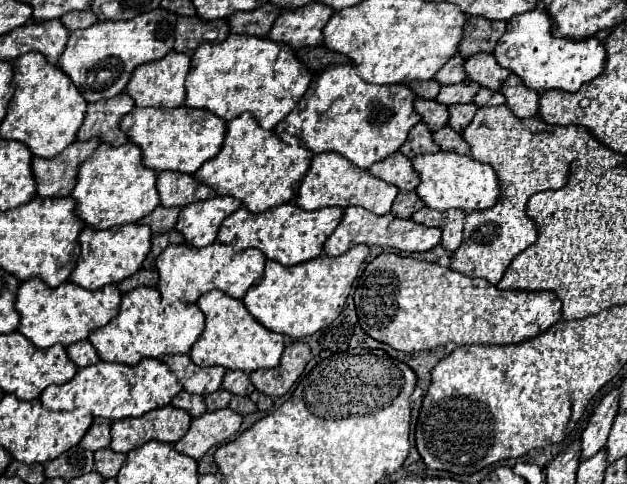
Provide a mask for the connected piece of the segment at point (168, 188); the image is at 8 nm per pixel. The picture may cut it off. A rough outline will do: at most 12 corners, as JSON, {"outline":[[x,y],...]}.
{"outline":[[157,173],[163,207],[185,207],[217,195],[183,173]]}

